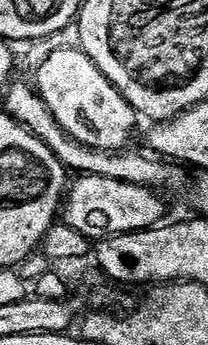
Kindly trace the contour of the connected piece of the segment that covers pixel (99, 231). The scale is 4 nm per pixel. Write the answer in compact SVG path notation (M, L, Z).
M85 174L71 183L62 206L62 218L70 228L82 232L82 236L89 240L99 240L114 234L137 234L140 230L151 230L153 226L165 221L164 202L160 198L163 197L157 191L147 190L138 184L126 184L122 180L110 180L106 176Z

